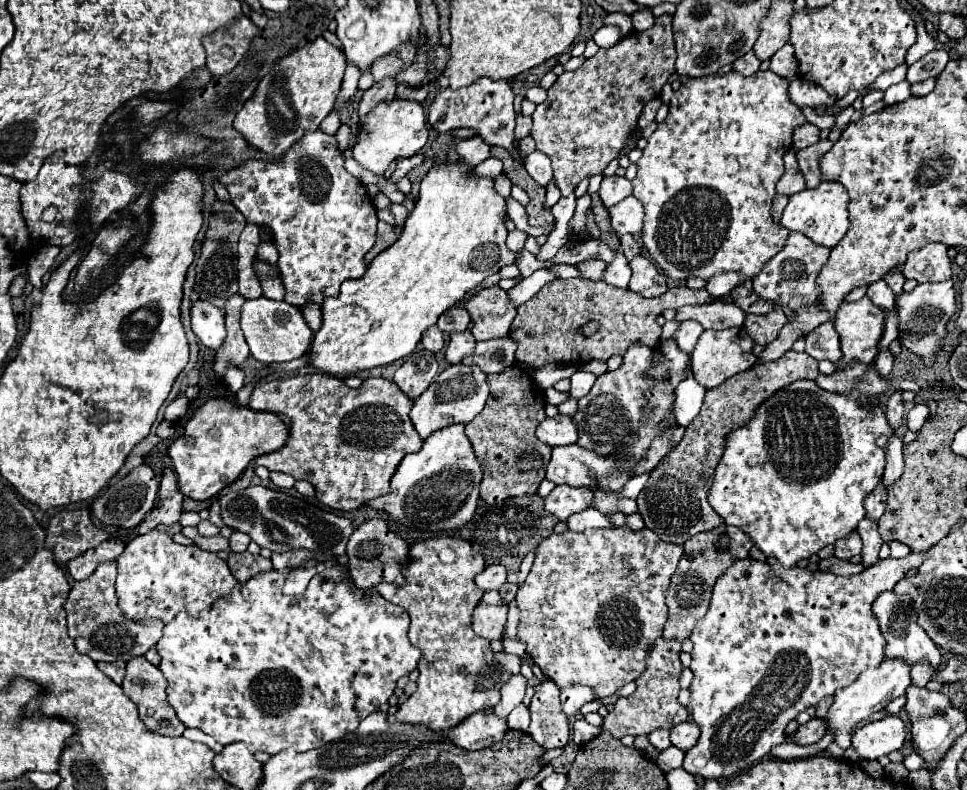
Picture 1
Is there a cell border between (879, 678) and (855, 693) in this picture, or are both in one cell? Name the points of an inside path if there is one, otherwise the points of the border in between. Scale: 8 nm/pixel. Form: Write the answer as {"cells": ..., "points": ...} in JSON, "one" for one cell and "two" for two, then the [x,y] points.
{"cells":"one","points":[[868,691]]}

